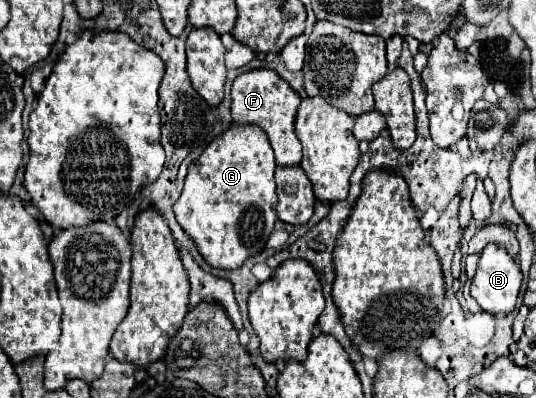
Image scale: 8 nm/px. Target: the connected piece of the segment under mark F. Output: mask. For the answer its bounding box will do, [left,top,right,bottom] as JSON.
[231,70,303,166]

